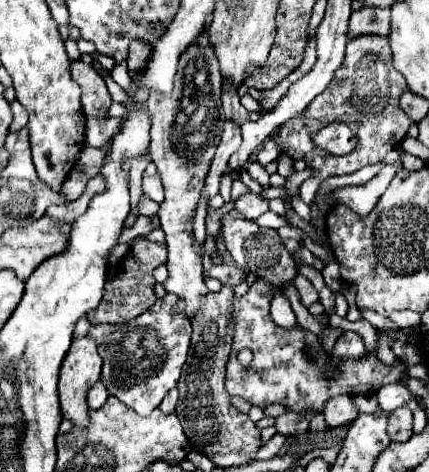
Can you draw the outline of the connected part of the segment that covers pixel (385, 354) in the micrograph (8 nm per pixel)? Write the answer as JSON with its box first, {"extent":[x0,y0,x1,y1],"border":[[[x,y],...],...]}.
{"extent":[378,334,398,366],"border":[[[382,334],[382,336],[380,336],[380,346],[378,346],[378,358],[380,358],[384,364],[388,364],[388,366],[396,366],[398,358],[396,358],[394,352],[390,350],[390,346],[392,346],[392,340],[390,340],[386,334]]]}

